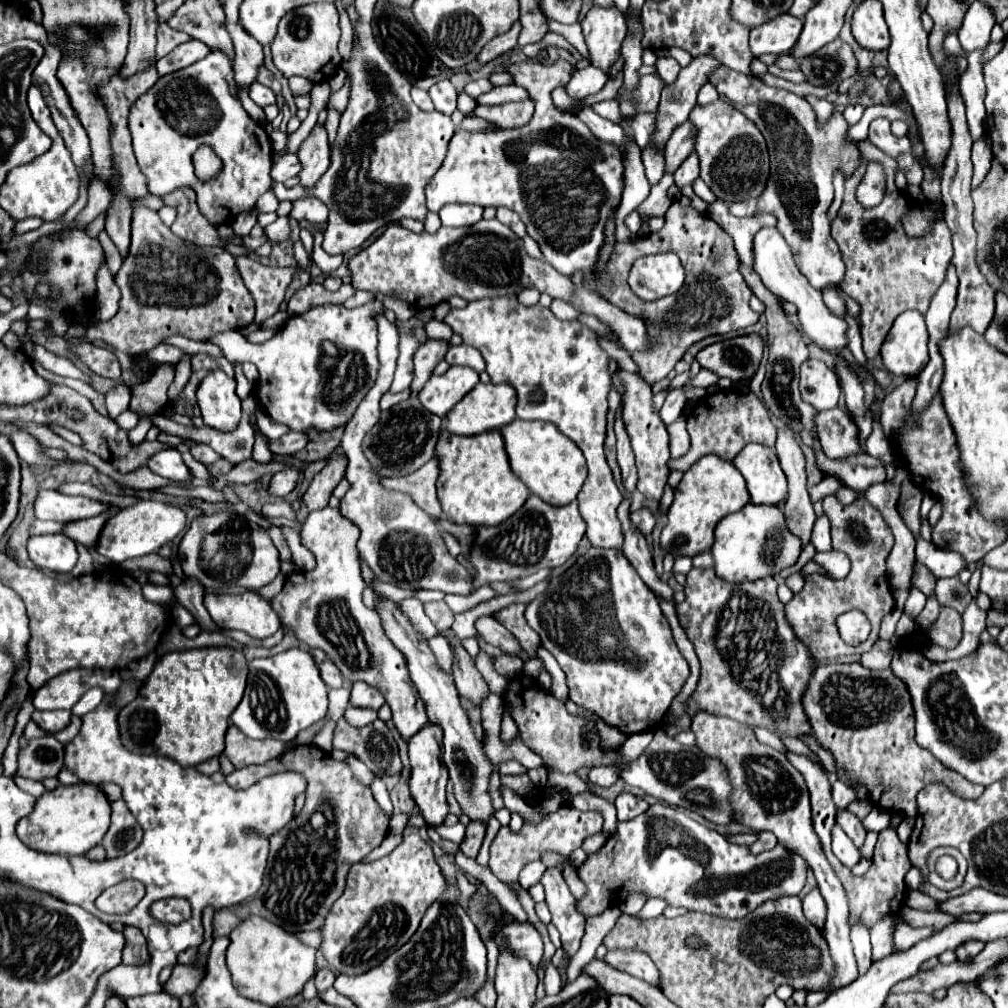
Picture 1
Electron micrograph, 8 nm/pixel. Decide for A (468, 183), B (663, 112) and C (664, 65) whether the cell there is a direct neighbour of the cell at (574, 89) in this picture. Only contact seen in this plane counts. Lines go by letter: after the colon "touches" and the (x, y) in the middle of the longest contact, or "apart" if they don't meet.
A: touches (570, 77)
B: apart
C: apart

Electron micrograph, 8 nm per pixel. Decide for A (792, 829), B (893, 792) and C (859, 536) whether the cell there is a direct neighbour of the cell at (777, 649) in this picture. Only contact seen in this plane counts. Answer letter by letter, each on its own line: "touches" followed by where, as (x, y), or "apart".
A: touches (723, 716)
B: touches (802, 702)
C: touches (795, 634)

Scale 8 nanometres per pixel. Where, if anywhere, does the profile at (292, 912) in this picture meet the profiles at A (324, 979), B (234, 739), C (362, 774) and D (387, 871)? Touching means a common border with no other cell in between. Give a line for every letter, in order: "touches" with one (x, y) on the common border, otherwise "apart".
A: apart
B: touches (261, 763)
C: touches (354, 775)
D: touches (342, 891)

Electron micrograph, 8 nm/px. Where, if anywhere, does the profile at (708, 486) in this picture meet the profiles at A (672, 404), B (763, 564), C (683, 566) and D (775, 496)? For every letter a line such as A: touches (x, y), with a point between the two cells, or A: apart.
A: apart
B: touches (722, 518)
C: touches (684, 555)
D: touches (743, 480)

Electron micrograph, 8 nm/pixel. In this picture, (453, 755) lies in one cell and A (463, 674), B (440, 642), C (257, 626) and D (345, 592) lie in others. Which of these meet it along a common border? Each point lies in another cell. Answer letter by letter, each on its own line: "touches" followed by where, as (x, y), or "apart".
A: touches (455, 687)
B: touches (436, 660)
C: apart
D: touches (406, 662)

